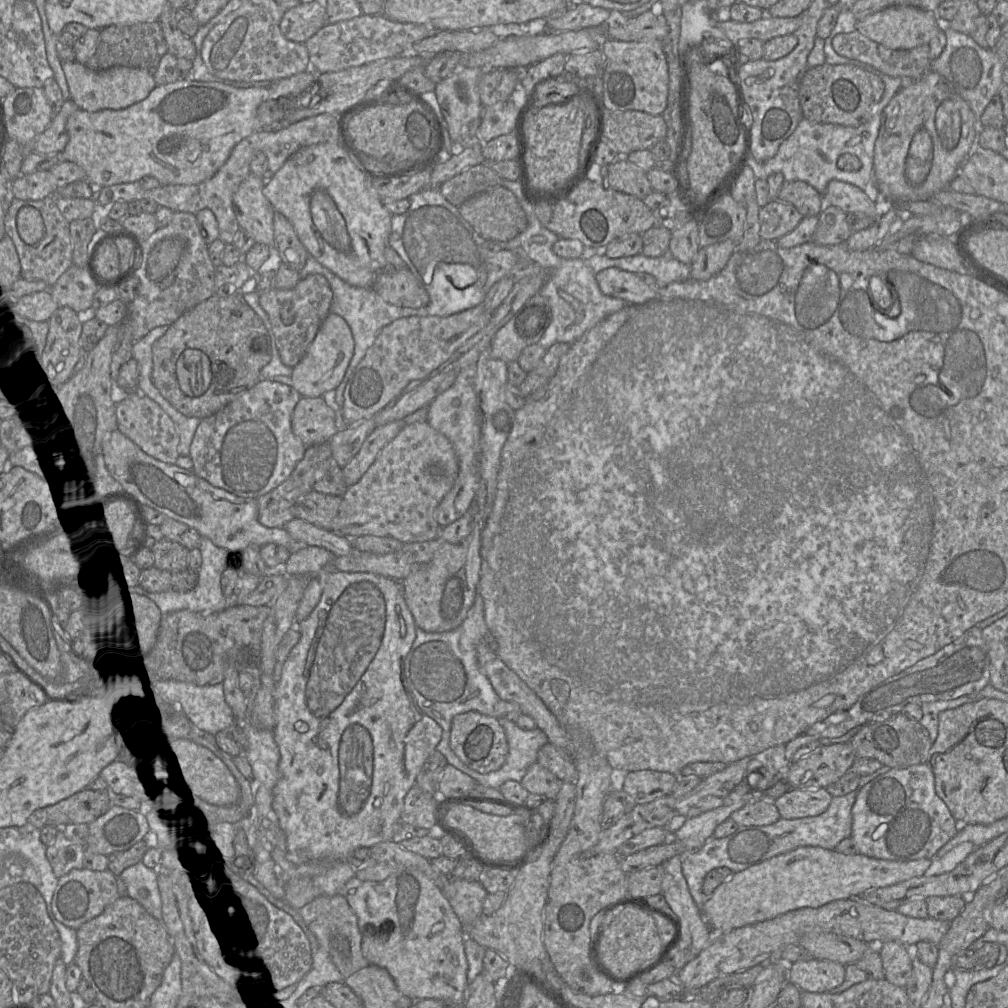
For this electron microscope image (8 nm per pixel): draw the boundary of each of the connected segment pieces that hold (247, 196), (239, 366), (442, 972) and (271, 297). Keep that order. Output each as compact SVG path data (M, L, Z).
M250 173L233 195L233 209L240 229L253 237L256 243L275 246L275 210L265 197L266 180Z
M240 291L231 295L213 295L194 308L185 312L173 324L166 333L154 342L152 347L152 382L159 393L181 414L186 417L203 419L216 414L229 403L239 397L245 391L251 389L260 380L260 371L269 363L272 357L271 338L257 313L245 301Z
M407 867L399 869L381 882L361 881L352 877L341 890L341 895L357 916L358 926L362 931L364 958L369 964L384 968L401 994L413 1001L438 999L443 1000L446 1005L464 1003L468 985L468 963L464 951L466 935L436 881L415 868Z
M311 274L291 289L273 288L259 293L259 303L272 325L281 361L294 368L305 356L321 324L330 312L333 293L329 282L321 274Z

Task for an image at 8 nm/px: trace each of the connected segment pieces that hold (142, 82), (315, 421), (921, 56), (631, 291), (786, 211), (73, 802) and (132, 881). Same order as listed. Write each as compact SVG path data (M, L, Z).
M61 62L68 86L68 97L79 111L95 113L106 109L123 109L147 98L157 86L154 76L138 68L113 67L105 71L92 71L78 62Z
M301 397L292 413L291 427L294 435L307 447L328 443L338 432L336 430L336 412L326 404L323 397Z
M855 30L832 40L837 54L871 65L891 77L920 79L930 69L929 44L910 50L892 50Z
M610 267L596 275L596 281L604 295L624 300L627 305L643 305L658 299L657 287L650 287L635 273Z
M769 201L759 209L759 235L763 240L776 241L796 228L803 216L790 203Z
M88 786L54 805L37 809L29 817L29 823L40 829L45 825L60 829L69 824L90 824L113 806L110 789L94 789Z
M139 862L119 876L128 889L128 896L136 900L150 915L162 921L162 902L158 886L159 874Z

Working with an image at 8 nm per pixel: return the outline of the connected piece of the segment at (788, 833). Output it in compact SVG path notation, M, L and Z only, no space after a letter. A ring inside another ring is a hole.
M856 788L844 796L832 797L828 809L820 815L795 819L780 818L771 825L739 826L733 834L724 838L712 836L699 850L681 855L683 875L701 912L704 903L710 898L702 892L704 878L709 871L728 868L736 873L802 846L818 846L832 850L840 841L851 837L852 806L859 790Z

